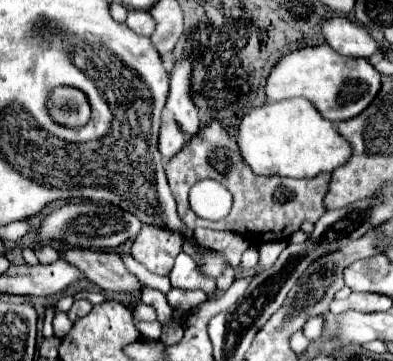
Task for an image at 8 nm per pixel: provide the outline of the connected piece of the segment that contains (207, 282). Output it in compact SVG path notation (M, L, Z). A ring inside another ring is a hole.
M179 252L179 256L175 258L175 266L171 270L169 280L171 280L171 286L179 290L201 290L207 296L217 292L215 280L203 278L195 268L195 260L185 252Z

